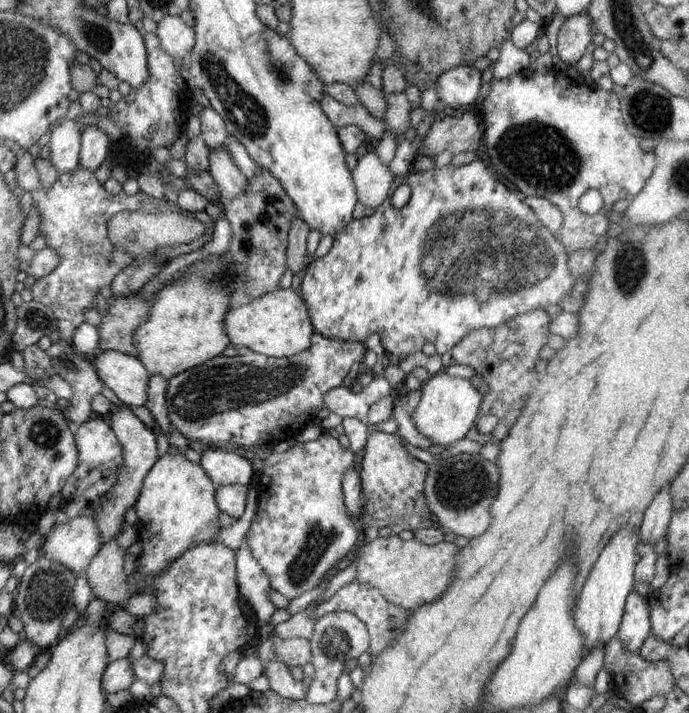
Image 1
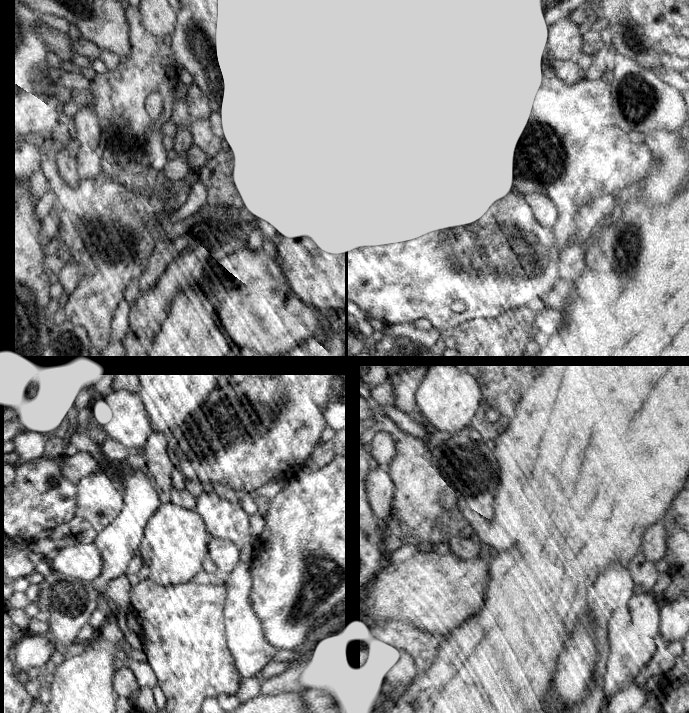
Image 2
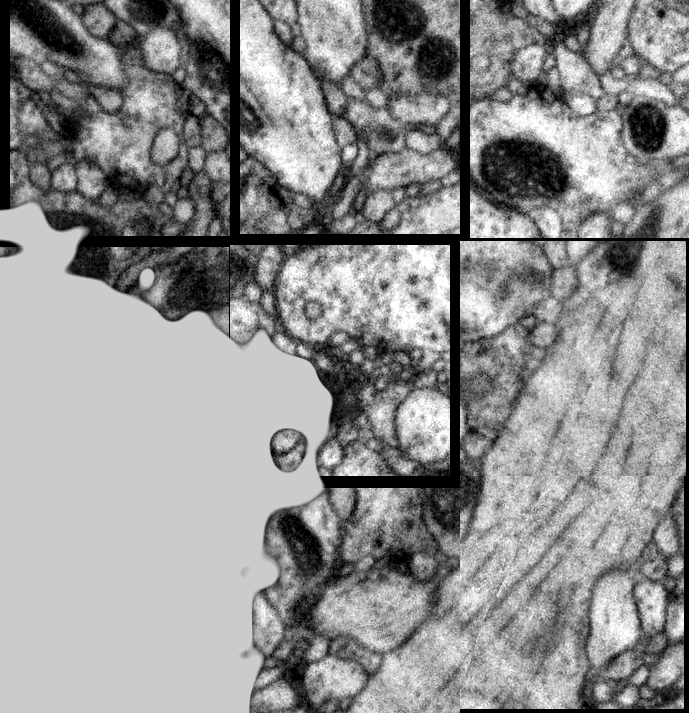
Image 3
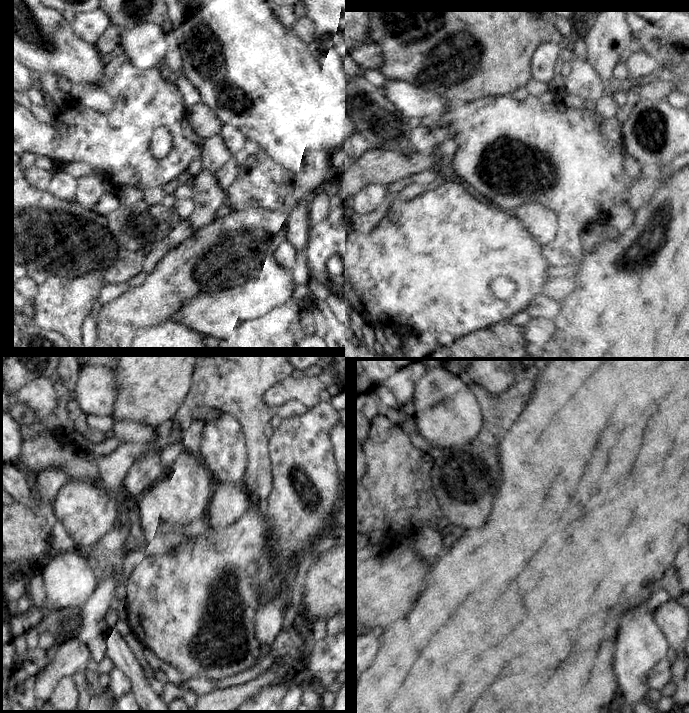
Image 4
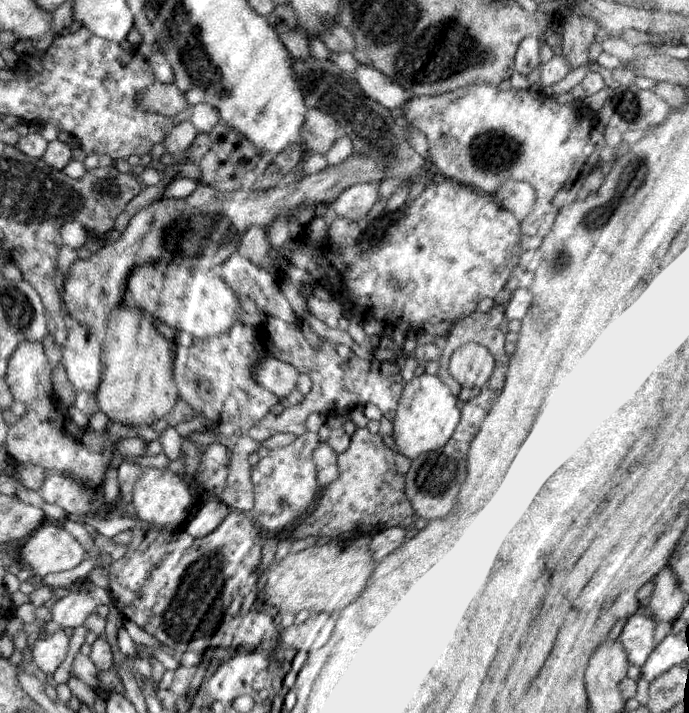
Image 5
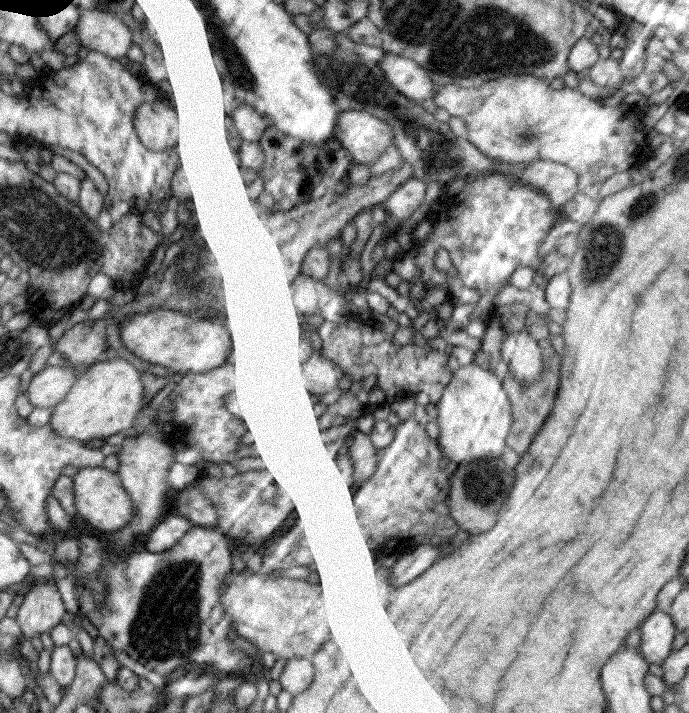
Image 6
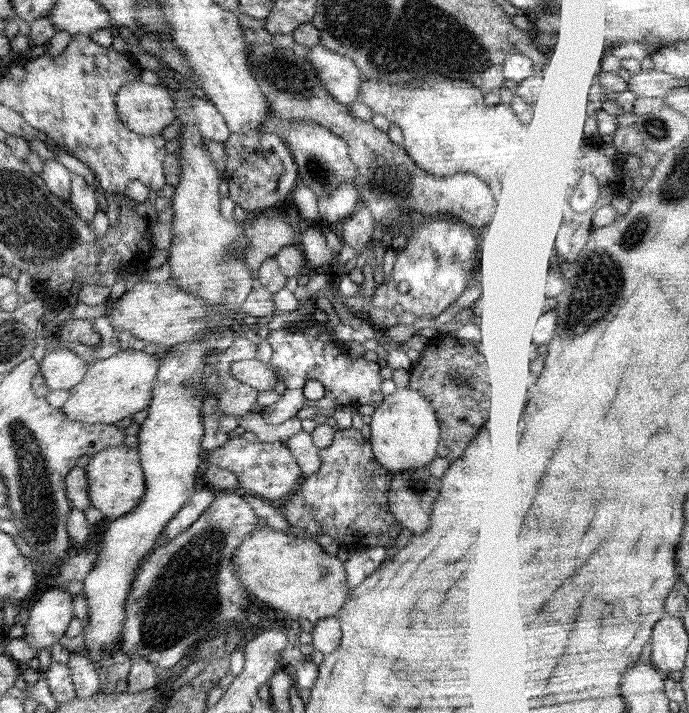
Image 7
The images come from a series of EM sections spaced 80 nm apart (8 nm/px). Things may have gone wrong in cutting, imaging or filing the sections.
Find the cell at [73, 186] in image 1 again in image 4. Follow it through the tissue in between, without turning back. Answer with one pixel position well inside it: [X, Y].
[68, 251]

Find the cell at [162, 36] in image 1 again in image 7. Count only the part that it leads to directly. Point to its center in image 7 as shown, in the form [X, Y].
[78, 14]

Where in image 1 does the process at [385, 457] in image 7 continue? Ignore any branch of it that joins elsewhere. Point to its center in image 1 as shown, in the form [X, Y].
[447, 410]

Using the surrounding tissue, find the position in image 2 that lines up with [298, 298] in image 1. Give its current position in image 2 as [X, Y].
[271, 257]

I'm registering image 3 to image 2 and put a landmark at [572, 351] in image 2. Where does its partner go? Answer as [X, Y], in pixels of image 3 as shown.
[579, 369]

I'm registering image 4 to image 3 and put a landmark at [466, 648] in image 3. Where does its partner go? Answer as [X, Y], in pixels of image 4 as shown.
[497, 628]

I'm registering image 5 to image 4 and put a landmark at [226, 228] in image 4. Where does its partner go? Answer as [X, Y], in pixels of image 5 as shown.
[186, 203]

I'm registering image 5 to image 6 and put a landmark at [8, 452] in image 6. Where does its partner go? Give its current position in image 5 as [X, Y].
[63, 444]

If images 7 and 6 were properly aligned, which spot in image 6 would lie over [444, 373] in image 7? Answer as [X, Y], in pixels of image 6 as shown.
[509, 351]

